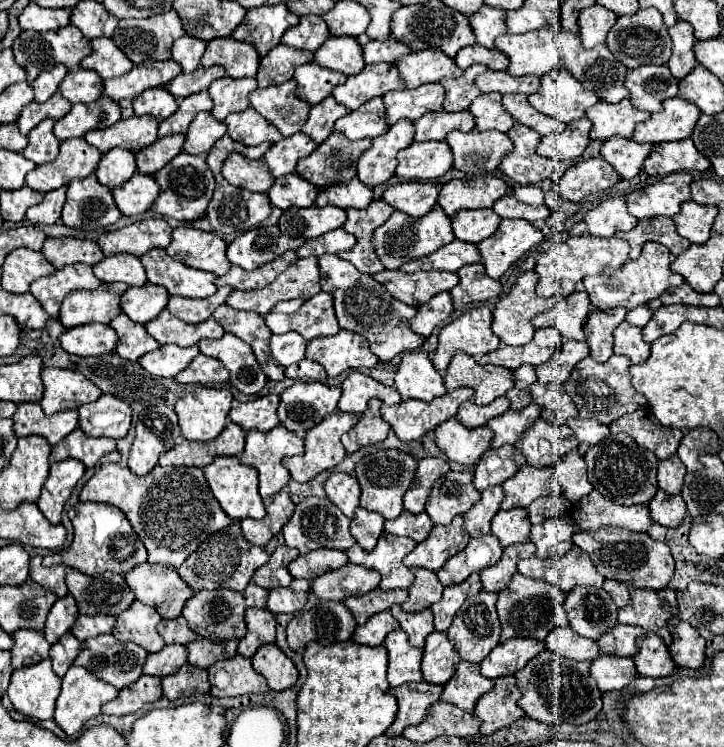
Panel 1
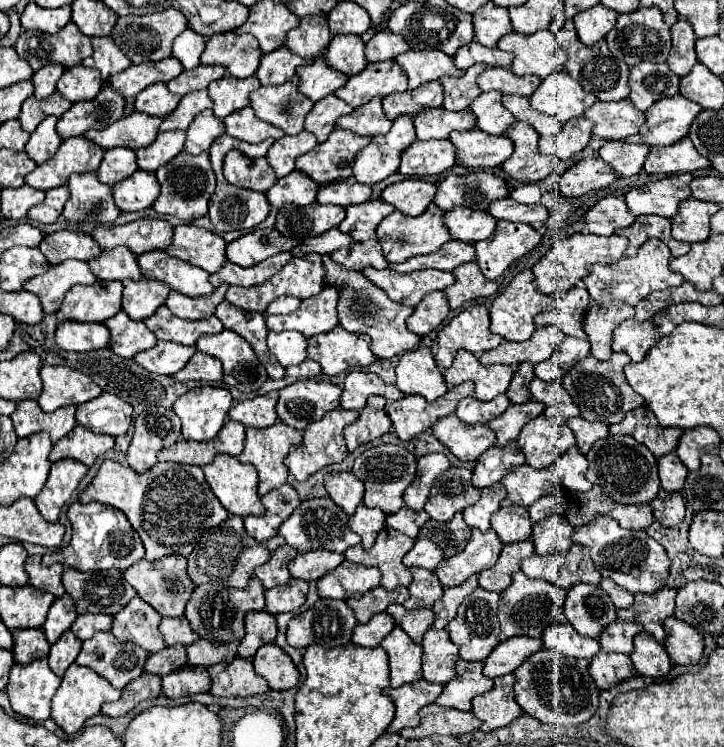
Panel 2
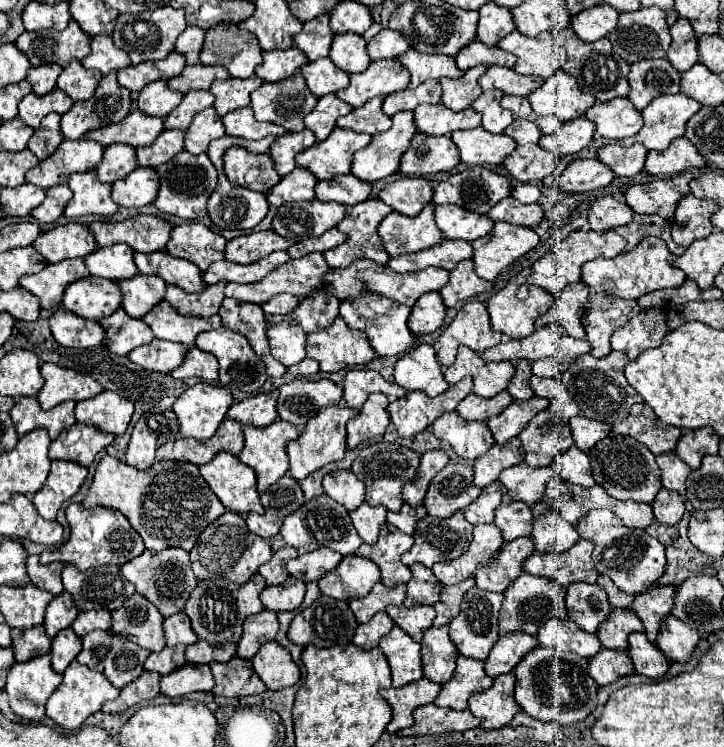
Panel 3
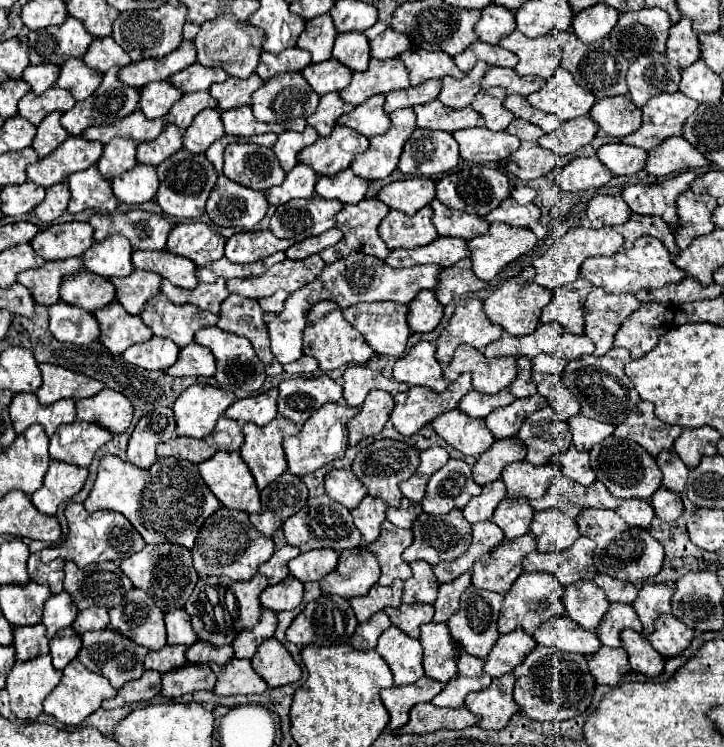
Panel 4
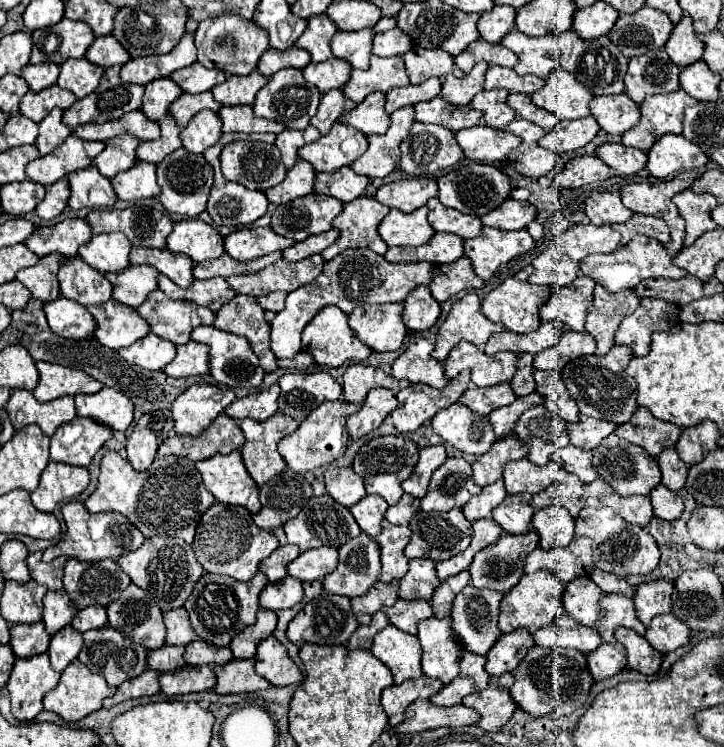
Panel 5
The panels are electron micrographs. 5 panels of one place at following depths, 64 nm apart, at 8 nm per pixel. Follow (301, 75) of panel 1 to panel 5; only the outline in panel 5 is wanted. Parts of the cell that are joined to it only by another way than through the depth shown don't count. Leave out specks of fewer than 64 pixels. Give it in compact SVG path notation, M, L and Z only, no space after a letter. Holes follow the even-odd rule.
M340 58L324 60L324 62L310 62L302 72L306 82L314 84L322 94L326 94L332 88L342 88L348 82L352 64Z

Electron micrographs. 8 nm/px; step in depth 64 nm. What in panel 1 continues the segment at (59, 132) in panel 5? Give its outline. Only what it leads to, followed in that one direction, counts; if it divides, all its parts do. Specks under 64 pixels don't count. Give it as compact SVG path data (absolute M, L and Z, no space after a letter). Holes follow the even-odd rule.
M54 118L42 120L30 134L28 134L28 146L24 148L24 156L36 164L52 162L58 156L58 146L60 142L56 140L52 128L54 128Z

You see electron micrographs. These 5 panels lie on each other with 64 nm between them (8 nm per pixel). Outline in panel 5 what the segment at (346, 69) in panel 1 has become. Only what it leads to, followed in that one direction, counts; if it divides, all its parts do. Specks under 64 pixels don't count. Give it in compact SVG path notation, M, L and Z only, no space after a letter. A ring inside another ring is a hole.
M338 30L330 42L332 54L348 60L358 70L368 70L370 68L370 56L372 56L372 52L370 52L372 36L374 36L372 30L358 30L358 32Z

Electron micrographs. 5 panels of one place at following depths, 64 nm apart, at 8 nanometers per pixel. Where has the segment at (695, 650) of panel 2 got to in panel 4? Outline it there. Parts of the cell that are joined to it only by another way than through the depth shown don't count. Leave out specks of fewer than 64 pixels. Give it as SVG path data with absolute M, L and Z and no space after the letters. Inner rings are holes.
M664 614L656 620L652 636L646 638L656 652L660 652L664 658L670 658L690 646L694 632L686 624L676 620L672 614Z

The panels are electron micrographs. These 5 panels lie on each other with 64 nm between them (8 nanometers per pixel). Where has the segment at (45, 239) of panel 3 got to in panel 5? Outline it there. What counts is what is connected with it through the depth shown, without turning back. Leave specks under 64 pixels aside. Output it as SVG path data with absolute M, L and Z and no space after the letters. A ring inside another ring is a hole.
M68 218L54 226L38 226L36 232L24 242L34 254L48 256L58 252L62 256L76 256L78 248L92 238L92 230L82 218Z

